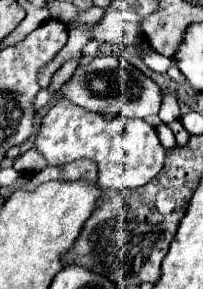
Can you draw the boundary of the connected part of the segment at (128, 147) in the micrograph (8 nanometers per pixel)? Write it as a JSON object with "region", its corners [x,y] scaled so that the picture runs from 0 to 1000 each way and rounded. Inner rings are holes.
{"region":[[[330,343],[261,363],[212,405],[172,516],[222,536],[241,571],[271,578],[369,550],[468,557],[488,578],[488,647],[507,654],[695,647],[803,585],[813,557],[813,509],[793,502],[764,446],[704,412],[635,412],[606,398],[517,412],[488,391],[389,377]]]}

